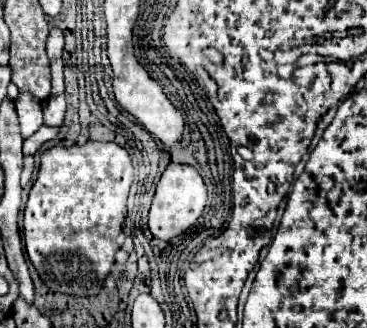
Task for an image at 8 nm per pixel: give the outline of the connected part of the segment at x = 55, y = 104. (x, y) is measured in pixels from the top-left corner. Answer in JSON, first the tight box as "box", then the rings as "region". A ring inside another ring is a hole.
{"box":[44,95,66,127],"region":[[[64,95],[50,97],[44,101],[44,123],[48,127],[60,127],[64,121],[64,113],[66,113]]]}

